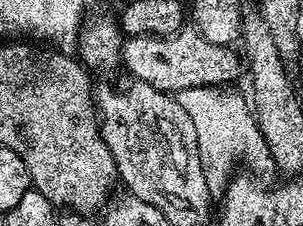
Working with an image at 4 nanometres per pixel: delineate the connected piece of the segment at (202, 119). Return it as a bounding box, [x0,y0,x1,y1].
[175,87,269,194]

